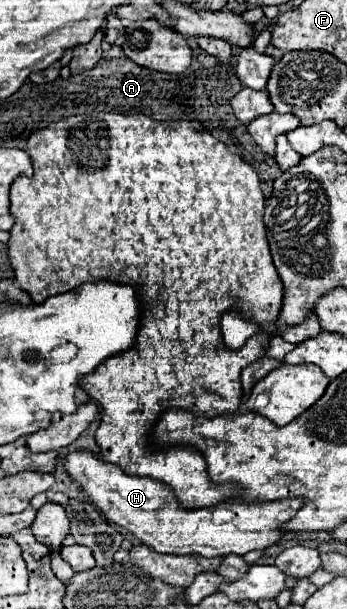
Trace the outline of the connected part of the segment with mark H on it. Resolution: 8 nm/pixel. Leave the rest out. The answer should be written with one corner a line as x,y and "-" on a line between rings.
88,450
68,454
64,464
70,476
82,486
86,498
102,510
106,520
130,530
142,544
162,554
200,554
204,558
216,558
264,550
282,538
282,526
304,506
304,500
288,498
278,502
234,500
212,508
184,510
168,486
152,478
128,476
116,464
102,462

